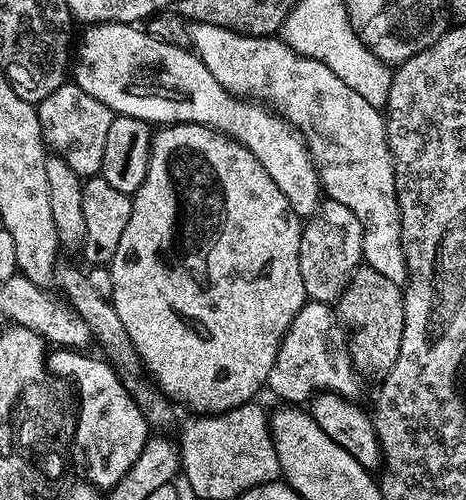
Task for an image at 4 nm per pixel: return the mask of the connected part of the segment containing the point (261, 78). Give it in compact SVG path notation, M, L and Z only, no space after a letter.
M195 22L189 28L189 41L197 57L207 68L207 72L211 72L211 76L215 76L215 80L219 80L223 88L238 96L248 96L272 108L300 134L305 141L305 147L309 149L313 167L317 169L317 179L321 181L324 197L330 202L338 202L351 208L351 212L359 216L359 224L365 229L361 253L364 265L375 268L375 272L387 276L387 280L398 284L404 283L409 273L401 243L401 217L395 192L393 157L389 151L385 131L386 115L367 100L363 100L363 97L347 84L343 84L326 64L296 54L287 43L281 41L280 37L241 34L237 30L219 28L215 24Z

